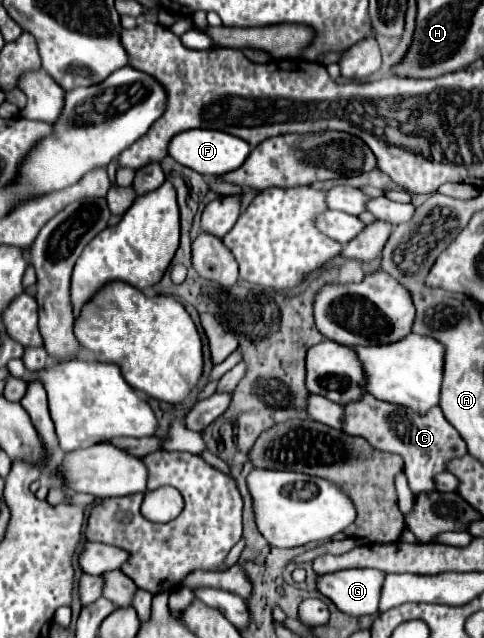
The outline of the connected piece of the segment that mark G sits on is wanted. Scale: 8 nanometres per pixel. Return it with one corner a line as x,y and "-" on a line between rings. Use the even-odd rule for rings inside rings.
344,569
316,577
316,589
342,613
376,615
384,573
376,569

